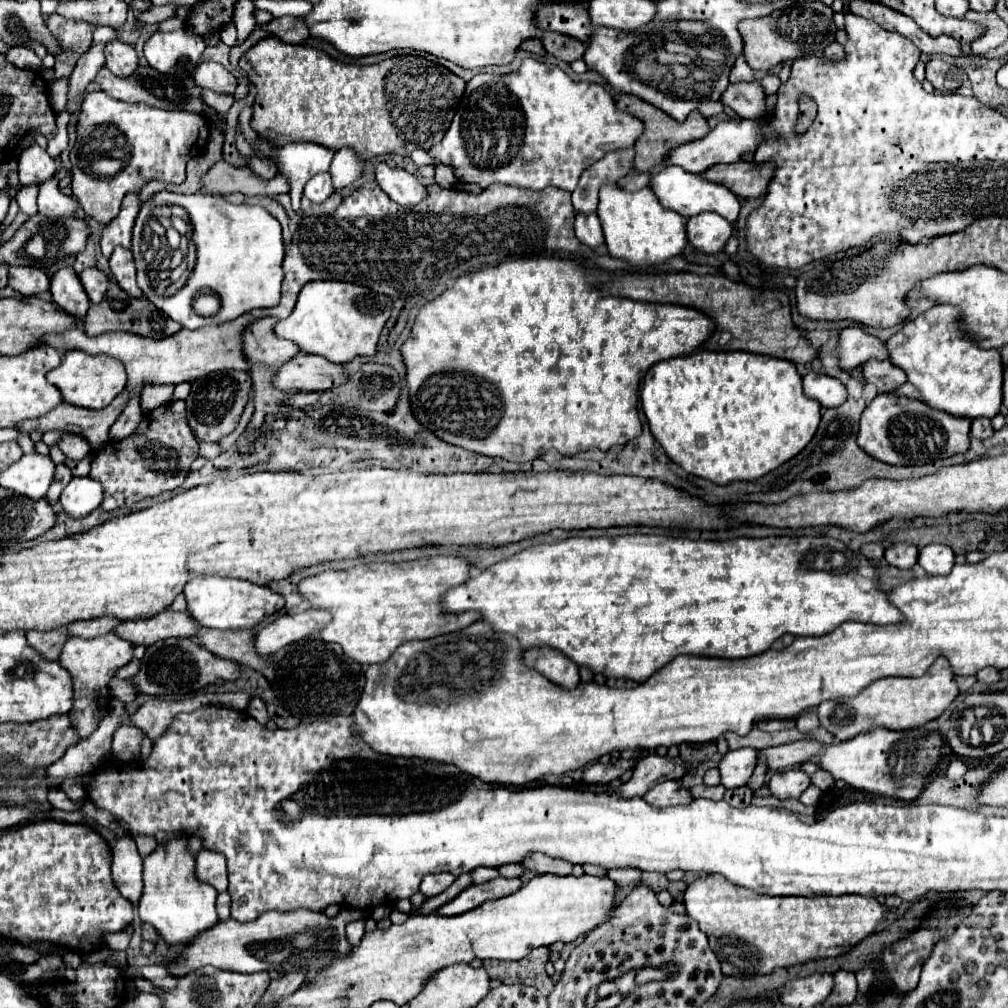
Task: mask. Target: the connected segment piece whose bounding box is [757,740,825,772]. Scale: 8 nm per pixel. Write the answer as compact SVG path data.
M801 740L801 742L791 742L783 746L769 746L765 750L757 750L757 758L765 758L767 770L771 772L781 772L785 768L799 766L817 754L821 754L825 746L813 740Z

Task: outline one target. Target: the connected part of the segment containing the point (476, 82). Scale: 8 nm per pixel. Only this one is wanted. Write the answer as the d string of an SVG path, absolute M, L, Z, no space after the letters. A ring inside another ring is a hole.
M527 58L521 68L511 74L475 74L467 82L449 130L443 140L429 150L429 154L439 158L445 166L451 166L461 184L477 184L487 188L499 182L531 190L555 186L571 192L587 166L611 150L631 148L643 130L645 126L639 118L615 106L615 100L605 86L593 82L573 82L561 68Z

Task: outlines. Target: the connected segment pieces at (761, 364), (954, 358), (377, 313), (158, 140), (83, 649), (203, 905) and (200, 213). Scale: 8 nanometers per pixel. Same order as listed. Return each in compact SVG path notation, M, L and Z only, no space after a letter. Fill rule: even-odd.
M699 350L683 358L653 364L643 378L641 406L653 436L665 454L685 472L715 484L757 480L779 468L809 444L821 422L821 404L805 396L795 364L773 356L745 352Z
M937 304L925 314L917 316L915 320L905 322L905 326L887 340L889 356L891 362L899 368L905 370L907 380L921 390L921 396L925 404L931 408L945 410L955 416L963 418L993 418L999 414L1001 400L1003 400L1003 364L1001 364L1001 354L999 350L983 350L977 346L975 340L969 340L963 330L959 328L961 324L961 310L957 306L949 304Z
M307 282L289 318L275 326L279 338L291 340L309 354L319 354L331 362L351 362L357 356L375 356L385 322L391 318L393 300L351 282Z
M103 90L87 92L81 104L83 128L77 128L77 144L71 150L71 174L73 174L73 196L85 210L85 214L101 224L109 224L121 208L121 200L129 192L139 192L147 182L161 180L167 184L181 184L185 180L185 164L189 158L197 156L207 140L209 126L199 114L189 112L169 112L161 108L151 108L145 104L125 104L107 96Z
M105 634L105 636L97 636L97 638L89 638L89 640L73 636L65 642L59 662L61 662L61 666L65 666L65 670L69 670L71 678L73 678L75 702L69 712L69 718L81 738L91 736L97 730L99 722L109 714L109 708L111 708L109 682L117 674L119 668L123 668L131 662L131 658L133 658L133 644L119 638L117 634Z
M169 834L167 844L159 844L155 852L143 860L145 888L139 900L139 918L153 924L169 944L189 942L219 920L215 912L217 890L195 876L195 856L189 852L187 836L183 835Z
M157 192L151 196L137 216L135 228L143 228L149 220L155 206L161 204L179 204L183 206L193 222L193 242L197 246L197 264L191 272L187 284L175 296L157 296L147 294L147 298L163 310L169 318L179 322L181 326L195 330L209 324L223 324L239 318L245 312L255 308L271 308L277 306L281 298L281 282L283 282L283 238L281 224L263 208L251 204L231 204L223 196L215 194L175 194L175 192ZM205 288L215 290L221 298L221 308L217 314L205 318L193 310L193 300Z

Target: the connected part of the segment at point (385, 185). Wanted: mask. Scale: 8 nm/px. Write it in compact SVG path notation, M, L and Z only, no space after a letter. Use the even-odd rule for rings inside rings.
M381 162L375 170L375 176L383 192L401 206L417 204L427 196L427 186L415 174L409 174L399 166L389 168L385 162Z

